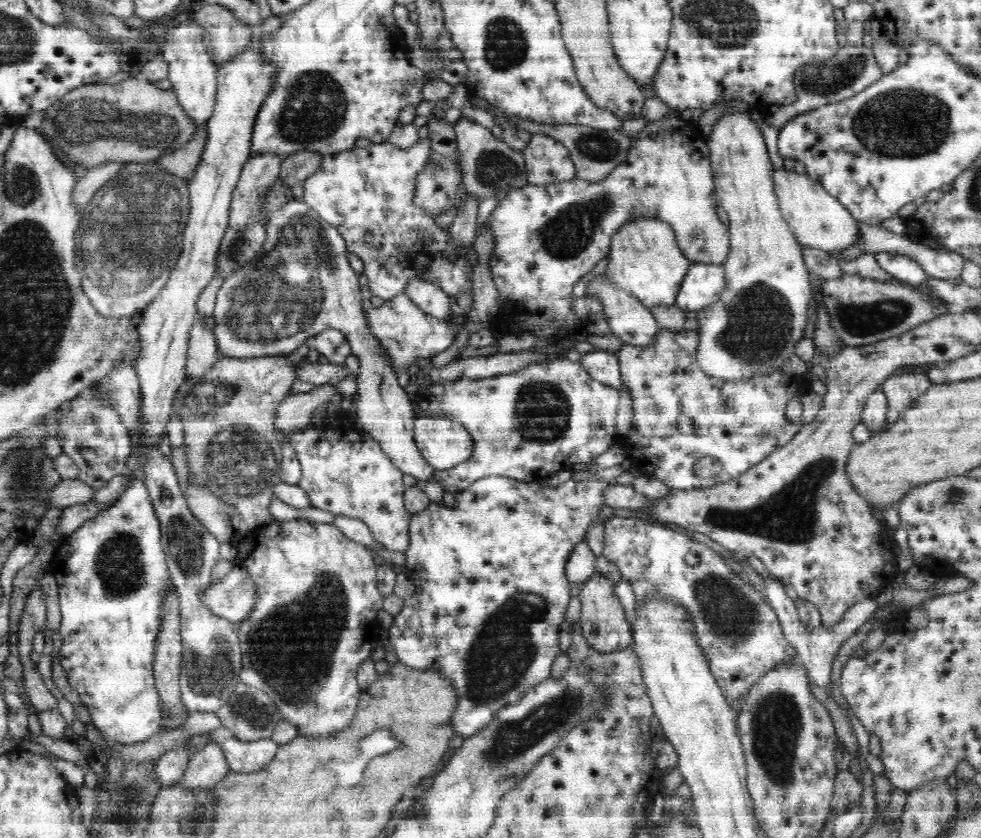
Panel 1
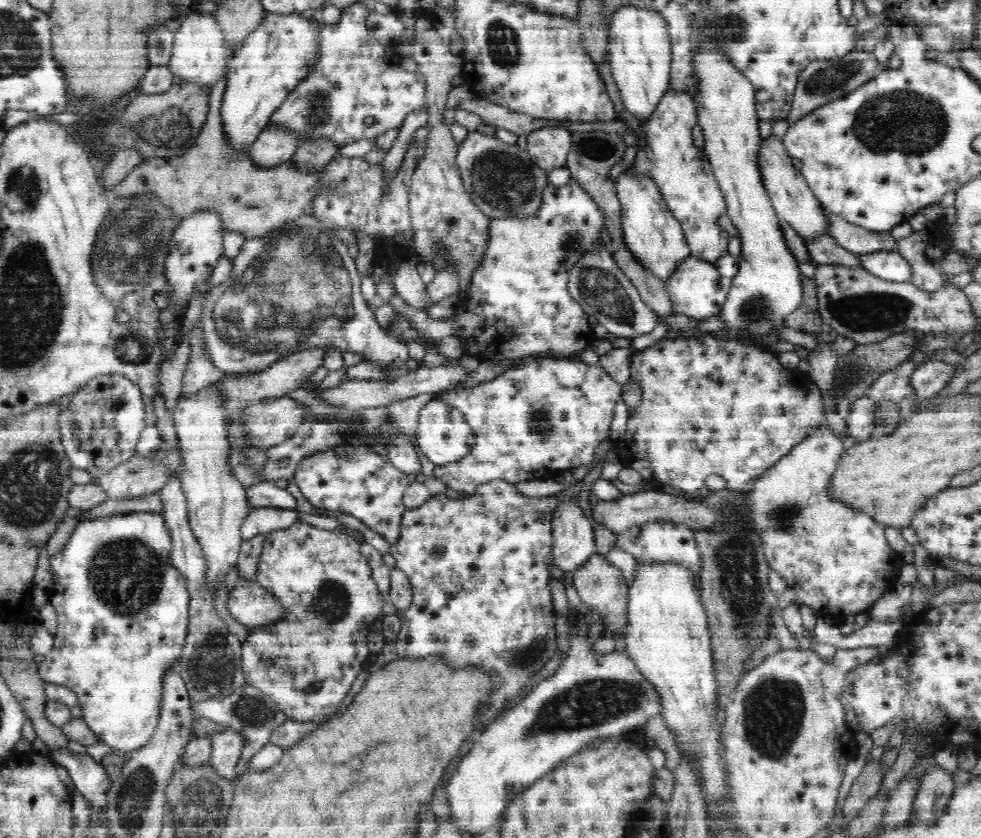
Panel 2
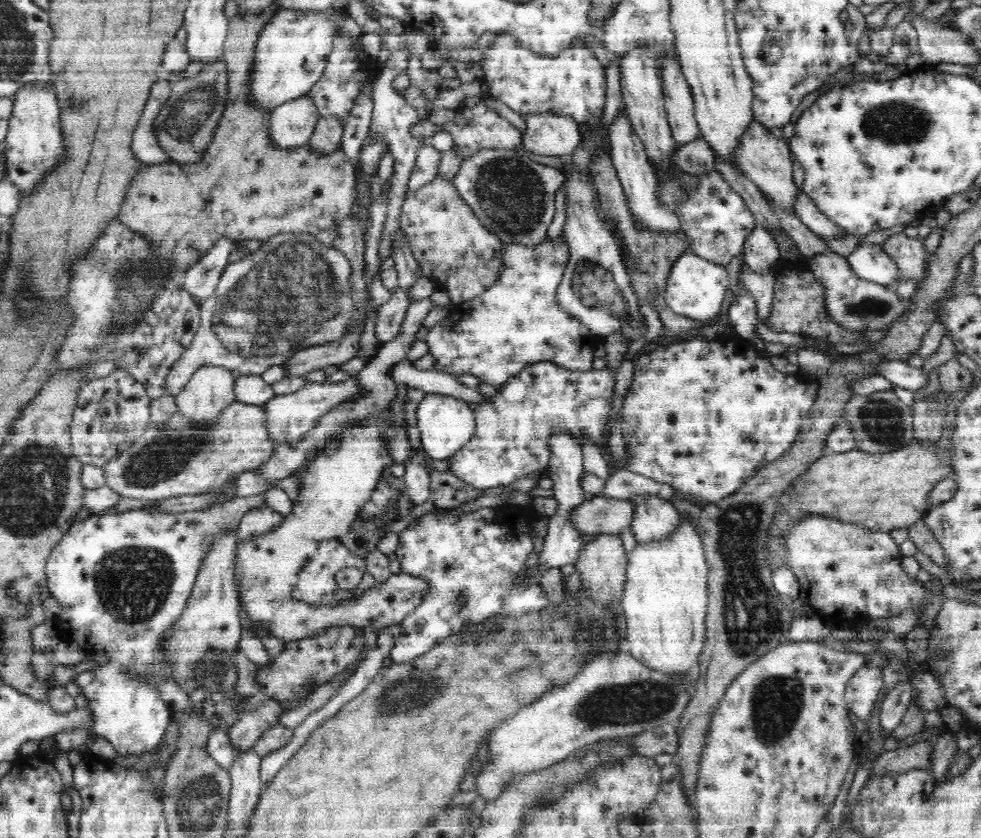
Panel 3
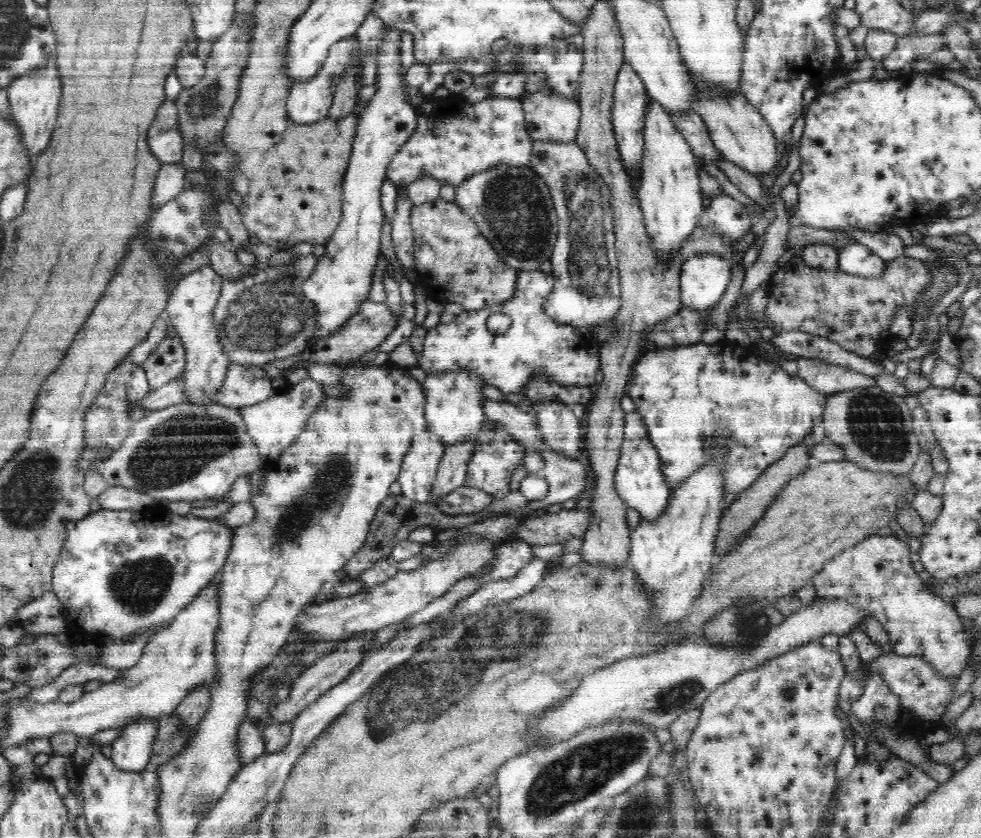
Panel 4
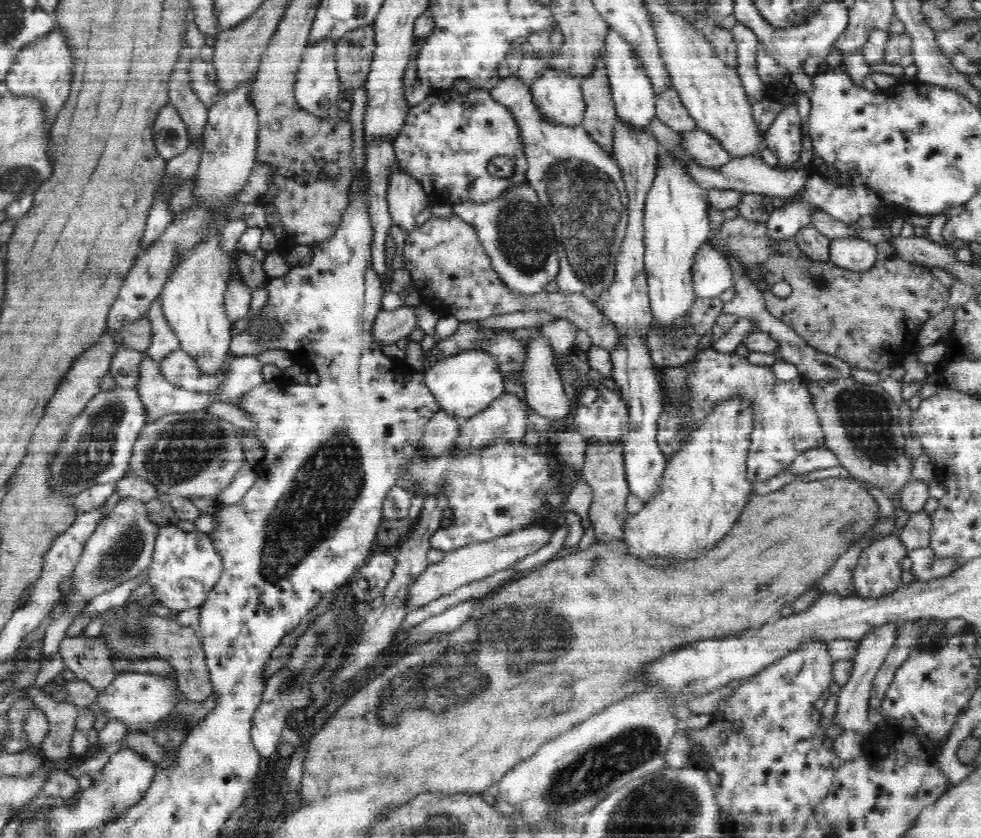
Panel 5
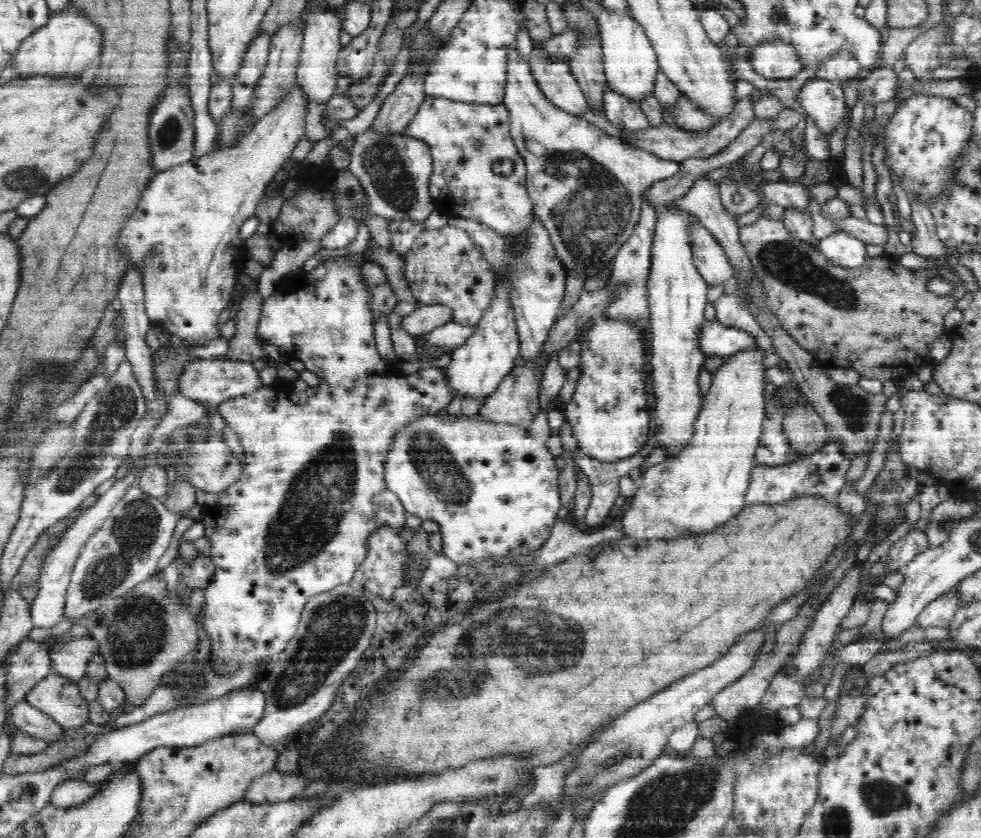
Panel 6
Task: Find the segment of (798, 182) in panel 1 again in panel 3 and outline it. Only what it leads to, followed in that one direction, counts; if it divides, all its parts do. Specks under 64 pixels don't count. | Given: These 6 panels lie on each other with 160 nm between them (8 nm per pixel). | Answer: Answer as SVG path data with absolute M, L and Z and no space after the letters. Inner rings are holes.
M753 119L749 122L748 128L737 141L736 148L733 149L732 159L736 161L735 167L738 168L746 177L754 182L763 195L774 201L774 205L780 211L786 211L795 215L795 205L797 197L803 190L798 189L794 183L792 175L793 159L789 144L784 138L778 138L770 133L770 129Z

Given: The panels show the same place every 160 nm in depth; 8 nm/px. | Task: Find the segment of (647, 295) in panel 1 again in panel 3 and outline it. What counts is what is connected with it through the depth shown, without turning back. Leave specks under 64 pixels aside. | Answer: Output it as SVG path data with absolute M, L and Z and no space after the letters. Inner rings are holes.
M622 109L619 115L612 121L608 130L609 141L611 144L611 159L617 172L617 177L624 189L624 195L628 199L628 209L632 219L648 227L650 231L660 233L678 233L679 219L673 215L668 208L661 207L657 203L658 187L656 182L656 173L652 165L648 164L648 155L646 155L644 143L636 136L631 121L626 115L626 109Z

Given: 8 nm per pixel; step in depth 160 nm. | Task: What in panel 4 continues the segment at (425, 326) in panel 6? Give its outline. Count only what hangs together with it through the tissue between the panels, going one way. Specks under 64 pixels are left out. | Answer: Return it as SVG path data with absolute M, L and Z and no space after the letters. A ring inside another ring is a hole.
M369 298L360 302L359 310L352 315L351 319L342 326L334 336L328 336L328 339L315 340L309 347L306 347L297 355L288 356L280 360L272 360L264 364L262 369L265 373L276 381L283 380L283 371L290 366L301 367L305 362L309 364L334 364L334 362L348 362L356 360L358 356L375 353L376 348L384 341L398 326L395 313L388 308L388 305L379 302L372 302Z

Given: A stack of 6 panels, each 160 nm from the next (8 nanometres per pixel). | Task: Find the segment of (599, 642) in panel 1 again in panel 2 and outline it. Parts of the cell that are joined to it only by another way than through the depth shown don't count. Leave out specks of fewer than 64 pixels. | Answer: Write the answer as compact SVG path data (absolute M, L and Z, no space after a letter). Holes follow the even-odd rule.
M592 554L588 558L588 562L584 566L576 569L573 573L574 588L576 588L581 600L581 610L583 612L596 612L607 632L612 632L613 638L622 638L626 631L626 612L629 596L629 587L626 586L624 578L622 578L622 571L618 567L610 566L604 562L602 556Z

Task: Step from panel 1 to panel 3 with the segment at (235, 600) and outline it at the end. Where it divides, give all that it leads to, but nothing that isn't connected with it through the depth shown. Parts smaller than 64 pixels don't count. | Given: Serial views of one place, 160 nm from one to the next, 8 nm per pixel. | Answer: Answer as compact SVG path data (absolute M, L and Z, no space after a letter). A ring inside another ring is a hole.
M408 573L392 575L383 583L377 582L371 589L354 600L344 600L336 605L312 605L288 599L275 608L271 616L271 636L284 642L300 642L314 635L322 635L332 627L352 626L360 629L375 628L376 632L391 624L398 624L406 615L411 614L427 594L428 581L422 576Z

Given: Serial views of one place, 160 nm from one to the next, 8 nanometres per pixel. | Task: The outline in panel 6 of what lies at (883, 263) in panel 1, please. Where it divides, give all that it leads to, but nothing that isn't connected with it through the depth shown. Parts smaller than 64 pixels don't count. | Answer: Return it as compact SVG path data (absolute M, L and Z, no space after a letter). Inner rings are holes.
M837 231L819 240L817 248L831 263L843 268L857 268L869 258L866 245L846 232Z

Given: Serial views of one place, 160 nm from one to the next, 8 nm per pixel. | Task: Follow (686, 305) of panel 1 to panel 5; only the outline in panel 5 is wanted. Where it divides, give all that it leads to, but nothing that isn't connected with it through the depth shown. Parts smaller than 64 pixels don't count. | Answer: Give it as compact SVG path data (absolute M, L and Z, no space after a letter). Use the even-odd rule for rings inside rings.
M709 242L701 244L692 266L692 284L700 298L720 296L732 286L732 266L729 260Z

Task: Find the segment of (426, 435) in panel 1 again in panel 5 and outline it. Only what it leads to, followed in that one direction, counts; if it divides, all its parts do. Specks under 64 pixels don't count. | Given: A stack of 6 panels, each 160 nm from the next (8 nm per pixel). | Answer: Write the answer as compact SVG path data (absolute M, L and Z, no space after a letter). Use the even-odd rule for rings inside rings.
M466 350L434 363L425 370L424 380L439 404L439 410L463 422L484 410L505 392L498 360L491 353Z

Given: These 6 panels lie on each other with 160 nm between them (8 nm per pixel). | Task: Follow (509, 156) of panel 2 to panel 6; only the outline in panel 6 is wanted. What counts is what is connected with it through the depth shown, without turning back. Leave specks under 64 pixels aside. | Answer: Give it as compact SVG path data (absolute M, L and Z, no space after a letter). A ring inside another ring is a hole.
M449 215L448 226L454 226L464 230L470 235L470 240L480 250L481 255L489 263L495 276L506 278L507 288L511 291L512 312L515 313L516 327L518 328L519 355L525 364L536 364L540 358L540 352L548 340L549 333L555 324L560 306L563 301L566 286L566 268L557 258L550 235L540 221L532 224L532 230L528 232L526 248L518 251L509 247L508 239L500 238L492 228L485 227L468 220Z

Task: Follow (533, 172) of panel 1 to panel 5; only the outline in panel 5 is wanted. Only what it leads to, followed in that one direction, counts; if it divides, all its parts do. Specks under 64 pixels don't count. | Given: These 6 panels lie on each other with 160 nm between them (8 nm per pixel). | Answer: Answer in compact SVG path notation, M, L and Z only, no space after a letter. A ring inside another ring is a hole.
M564 74L562 82L550 82L548 78L554 76L542 75L540 82L534 81L531 86L531 97L533 103L538 105L539 112L556 124L581 124L585 113L581 81L570 74L568 82Z

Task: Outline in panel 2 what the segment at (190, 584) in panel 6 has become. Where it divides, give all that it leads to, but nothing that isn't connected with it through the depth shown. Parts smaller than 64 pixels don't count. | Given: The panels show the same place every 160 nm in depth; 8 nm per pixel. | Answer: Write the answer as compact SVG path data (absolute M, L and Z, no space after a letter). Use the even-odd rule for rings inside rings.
M262 481L245 490L249 508L278 507L296 510L296 498L276 483ZM131 512L78 523L64 549L49 560L53 574L53 585L51 586L48 602L58 612L58 625L57 633L54 637L54 646L50 652L44 655L44 660L39 667L39 676L48 683L70 688L78 697L77 704L82 709L81 718L86 721L94 735L113 750L131 753L148 744L159 723L163 703L164 676L182 662L183 644L187 638L188 607L191 595L187 589L186 576L183 576L182 572L171 564L171 548L170 530L167 528L166 520L160 513Z

